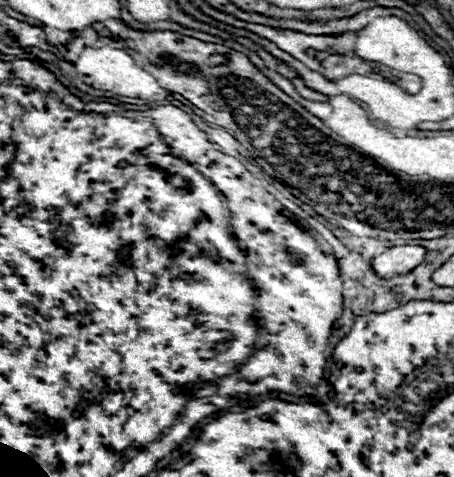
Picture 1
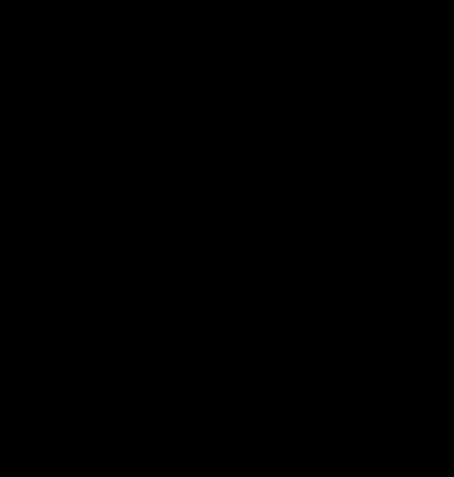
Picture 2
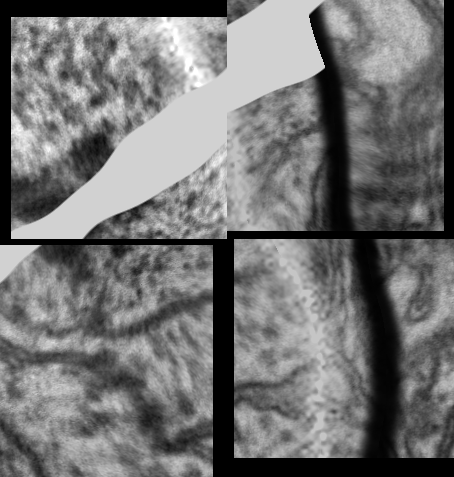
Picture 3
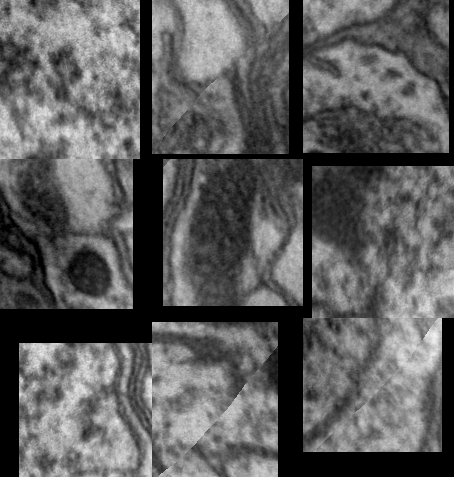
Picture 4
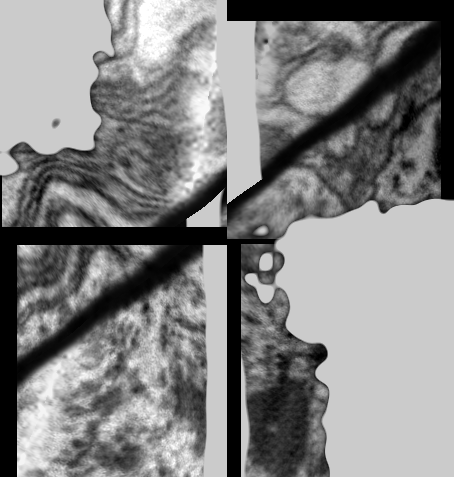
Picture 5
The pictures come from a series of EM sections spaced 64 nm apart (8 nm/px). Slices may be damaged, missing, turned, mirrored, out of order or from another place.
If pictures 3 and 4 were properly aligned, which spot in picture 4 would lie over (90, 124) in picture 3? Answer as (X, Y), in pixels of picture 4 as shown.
(47, 142)

